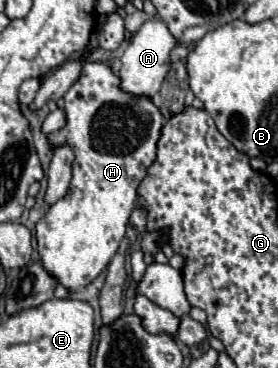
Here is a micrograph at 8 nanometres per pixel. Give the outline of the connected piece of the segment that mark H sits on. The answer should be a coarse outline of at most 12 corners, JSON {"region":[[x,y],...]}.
{"region":[[83,63],[51,147],[75,153],[67,195],[37,223],[69,291],[107,267],[163,115]]}

